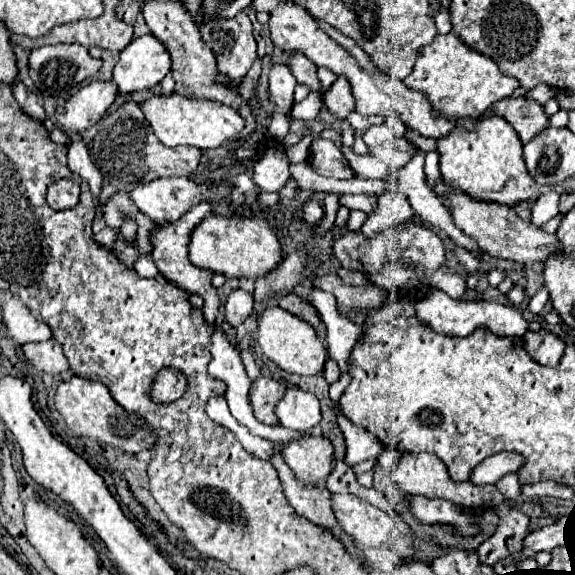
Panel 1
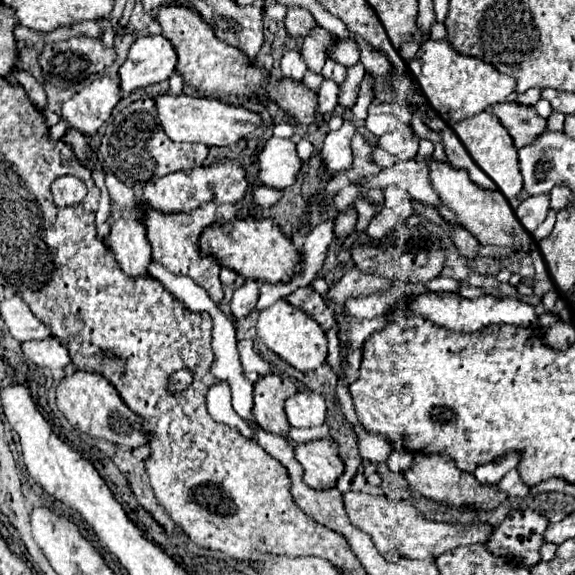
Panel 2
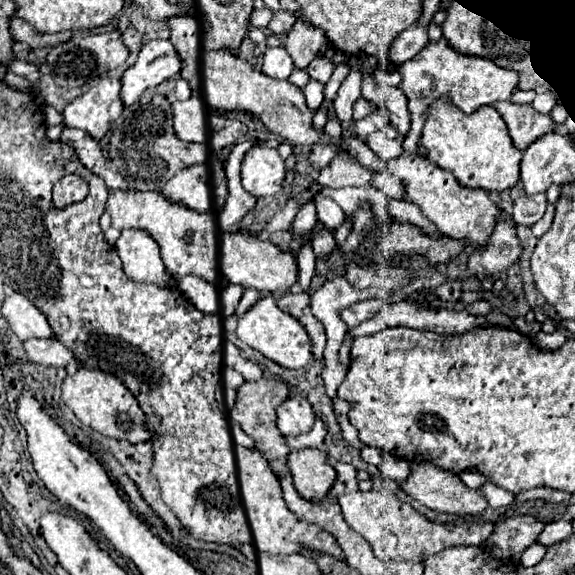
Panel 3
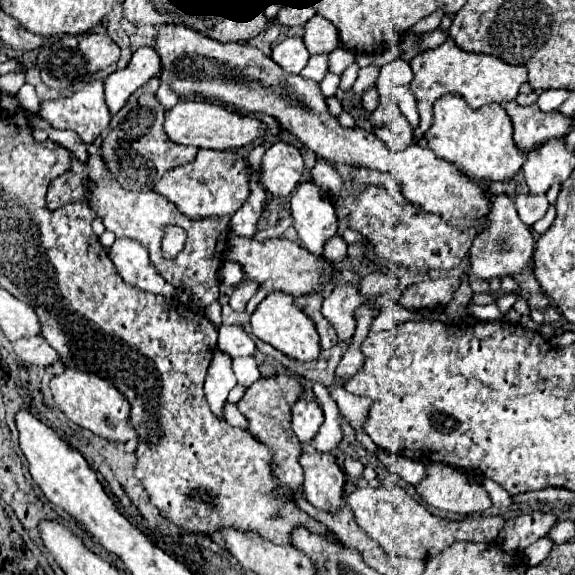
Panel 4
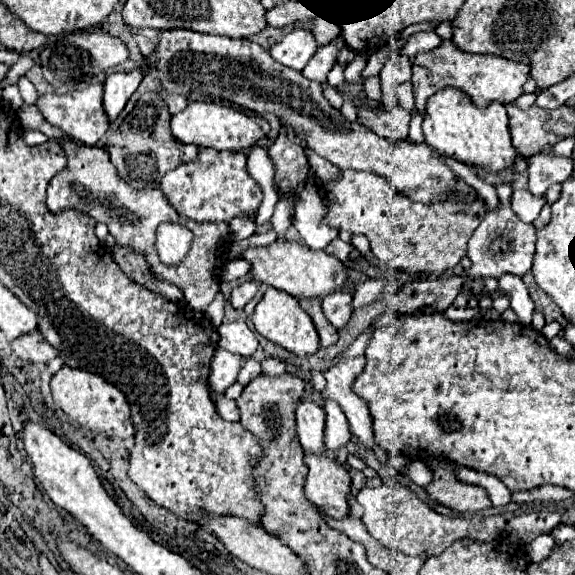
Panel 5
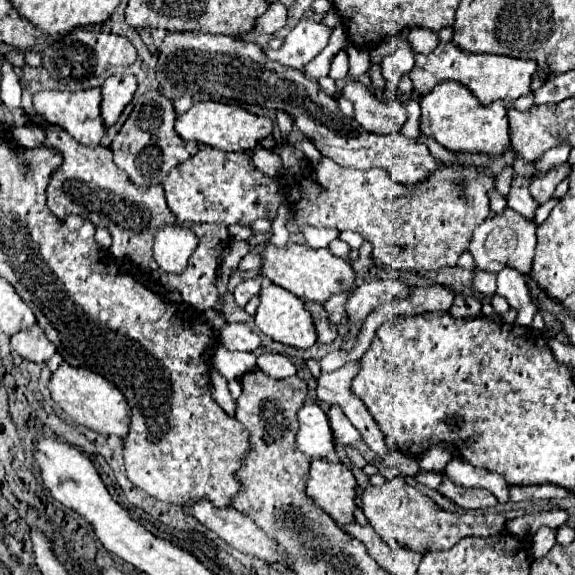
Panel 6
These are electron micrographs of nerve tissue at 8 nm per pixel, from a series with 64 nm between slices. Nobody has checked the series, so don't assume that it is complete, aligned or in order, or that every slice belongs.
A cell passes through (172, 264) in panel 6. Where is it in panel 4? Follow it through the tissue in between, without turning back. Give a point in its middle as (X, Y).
(175, 239)

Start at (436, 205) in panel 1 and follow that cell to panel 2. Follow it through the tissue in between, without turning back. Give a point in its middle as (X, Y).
(414, 176)

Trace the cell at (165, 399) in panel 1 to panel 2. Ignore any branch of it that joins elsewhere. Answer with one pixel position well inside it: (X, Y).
(178, 383)

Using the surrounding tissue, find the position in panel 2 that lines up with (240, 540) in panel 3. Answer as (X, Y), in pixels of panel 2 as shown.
(233, 540)

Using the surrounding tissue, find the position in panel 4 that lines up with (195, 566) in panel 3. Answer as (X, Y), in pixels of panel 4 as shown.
(183, 568)

